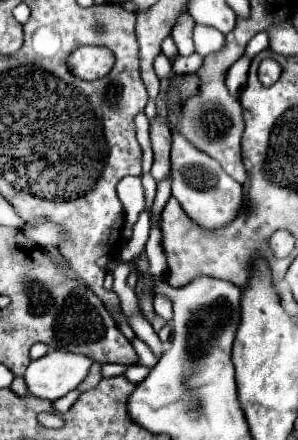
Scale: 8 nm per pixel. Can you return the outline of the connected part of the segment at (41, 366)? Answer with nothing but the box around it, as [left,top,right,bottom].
[25,351,93,401]

